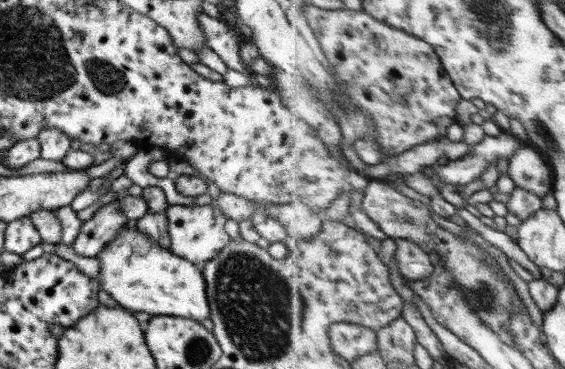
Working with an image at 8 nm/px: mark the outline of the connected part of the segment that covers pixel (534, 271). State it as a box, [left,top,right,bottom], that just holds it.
[456,207,543,280]

